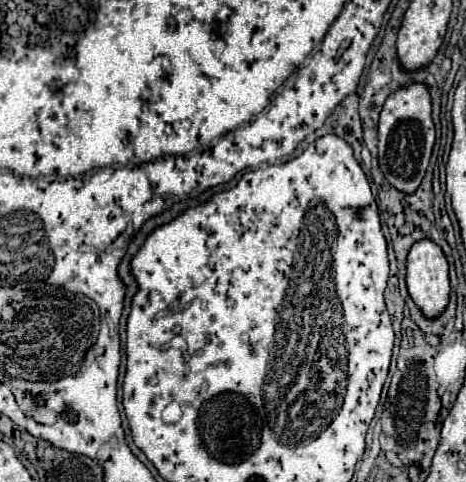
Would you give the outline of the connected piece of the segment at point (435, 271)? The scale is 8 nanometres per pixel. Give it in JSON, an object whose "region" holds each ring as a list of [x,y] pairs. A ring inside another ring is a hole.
{"region":[[[424,238],[410,248],[406,282],[412,300],[428,318],[444,310],[450,296],[448,262],[436,242]]]}

